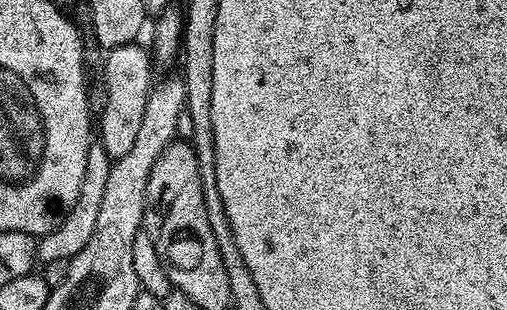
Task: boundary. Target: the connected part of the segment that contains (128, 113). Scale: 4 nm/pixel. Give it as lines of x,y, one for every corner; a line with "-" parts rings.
134,41
127,45
110,47
103,59
103,78
105,92
107,93
107,105
99,116
99,123
101,123
99,145
113,161
123,157
123,153
129,152
131,145
135,145
135,136
139,134
139,124
143,122
143,109
147,109
147,97
153,83
154,75
149,65
149,63
151,64
150,52
144,46
141,48
139,44
140,42

